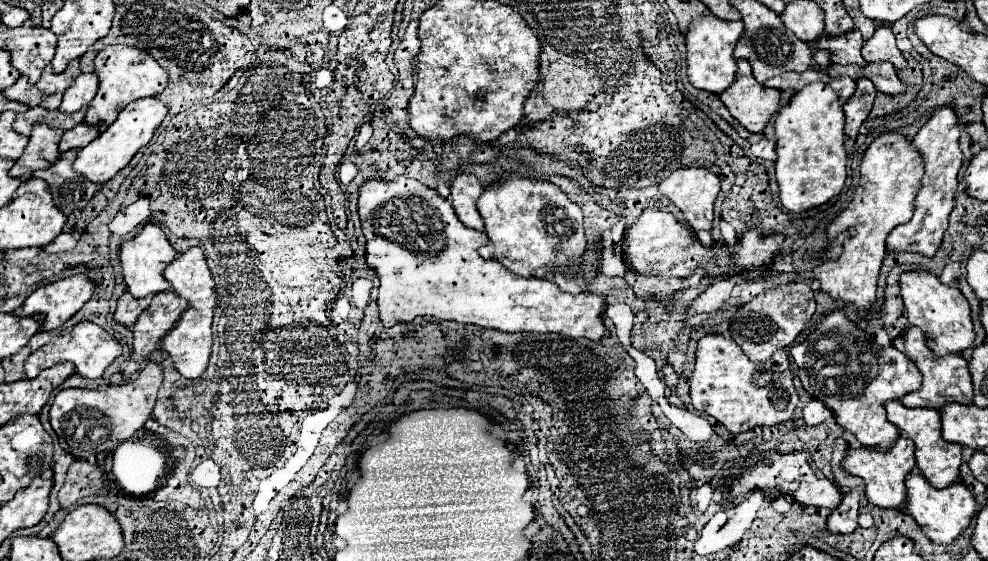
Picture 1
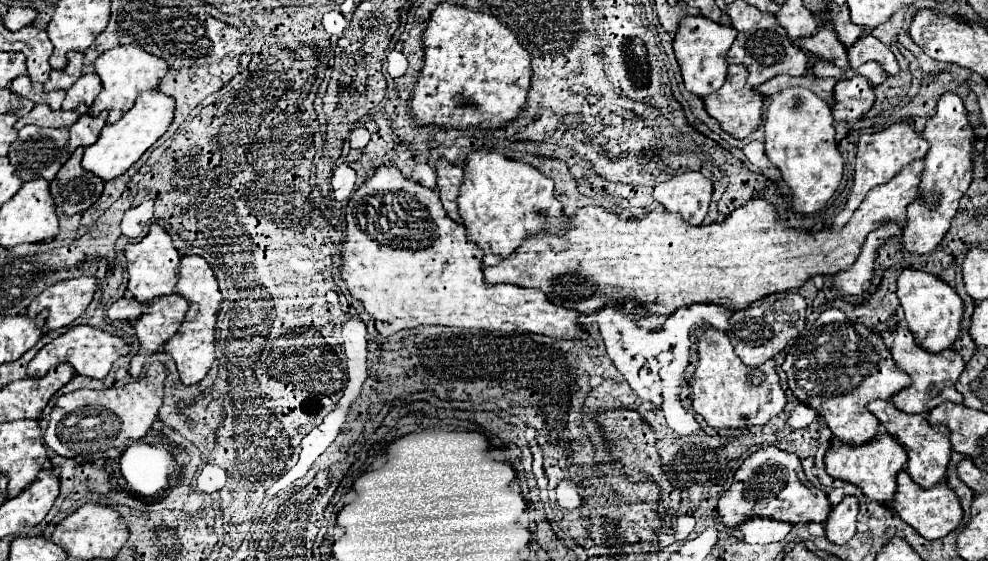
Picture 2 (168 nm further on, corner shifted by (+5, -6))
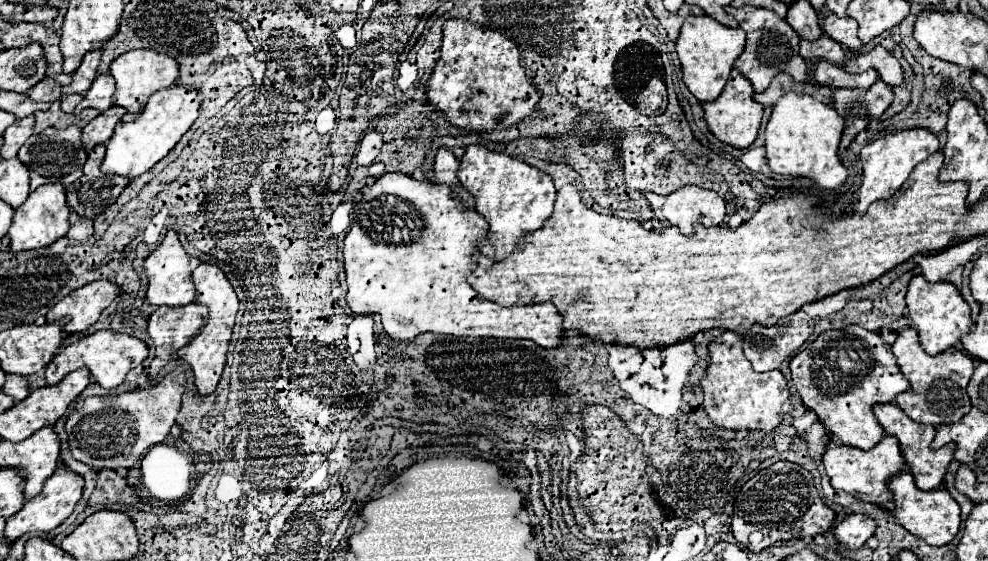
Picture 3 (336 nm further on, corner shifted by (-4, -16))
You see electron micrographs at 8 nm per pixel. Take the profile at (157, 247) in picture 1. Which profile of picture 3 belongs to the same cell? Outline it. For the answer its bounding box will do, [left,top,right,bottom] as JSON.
[143,230,195,306]

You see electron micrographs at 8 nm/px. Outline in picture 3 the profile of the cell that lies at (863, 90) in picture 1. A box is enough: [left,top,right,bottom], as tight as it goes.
[833,80,893,150]

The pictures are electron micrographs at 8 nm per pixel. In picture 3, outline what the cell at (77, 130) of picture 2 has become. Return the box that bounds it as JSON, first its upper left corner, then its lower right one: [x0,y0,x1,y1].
[83,106,125,152]

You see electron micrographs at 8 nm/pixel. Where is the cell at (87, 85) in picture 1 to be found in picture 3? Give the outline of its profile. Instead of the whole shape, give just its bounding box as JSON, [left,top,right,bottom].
[75,74,115,114]

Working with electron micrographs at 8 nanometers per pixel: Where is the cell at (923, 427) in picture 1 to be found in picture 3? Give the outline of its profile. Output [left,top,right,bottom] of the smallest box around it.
[873,404,955,490]

